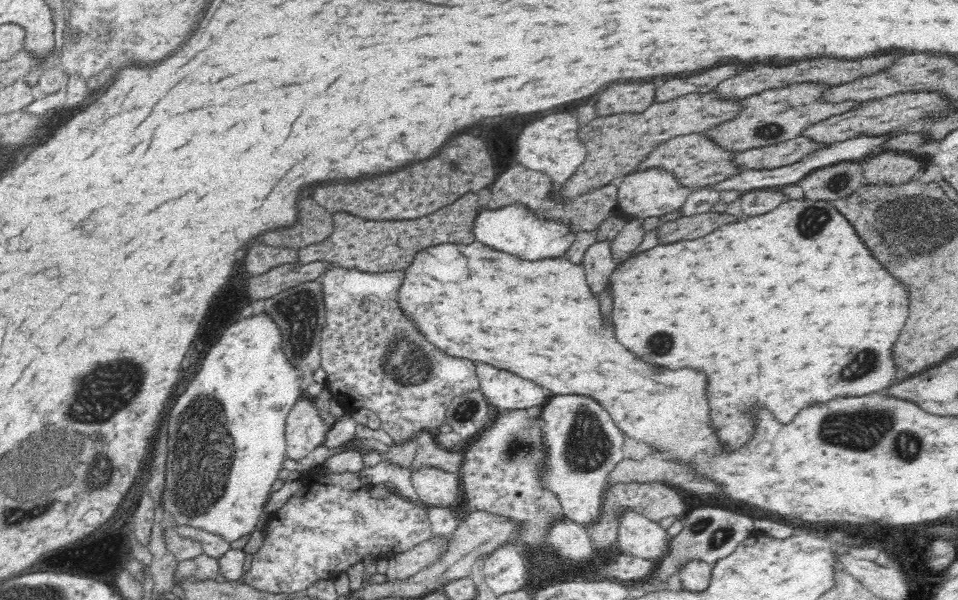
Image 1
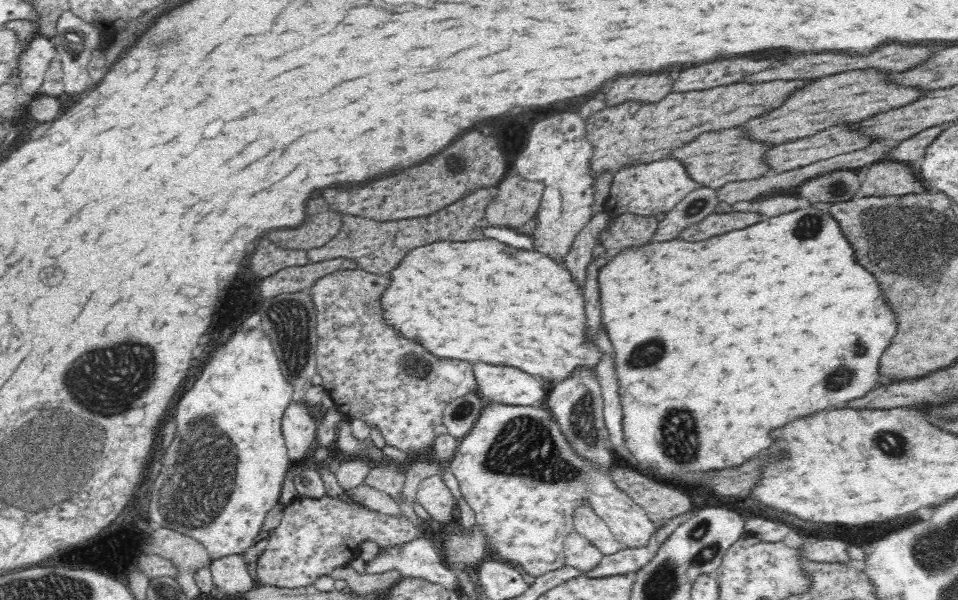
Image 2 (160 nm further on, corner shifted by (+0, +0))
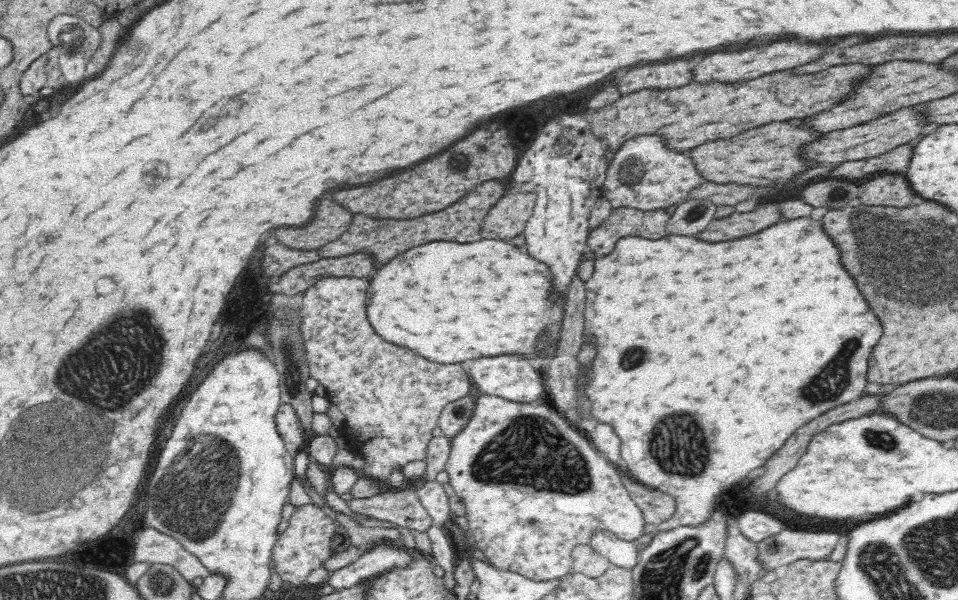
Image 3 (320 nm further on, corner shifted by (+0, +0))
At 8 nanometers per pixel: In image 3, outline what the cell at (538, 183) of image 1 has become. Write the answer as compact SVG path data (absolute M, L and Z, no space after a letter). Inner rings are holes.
M510 185L508 192L502 195L491 207L484 216L482 228L486 230L494 230L498 236L502 238L512 238L524 233L525 226L532 214L537 196L536 191L522 191L517 185Z

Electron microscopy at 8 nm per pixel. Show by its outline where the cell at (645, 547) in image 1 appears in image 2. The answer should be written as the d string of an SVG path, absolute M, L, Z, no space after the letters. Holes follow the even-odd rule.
M490 402L474 428L460 441L448 470L458 480L464 500L475 513L475 522L487 533L492 556L519 564L525 572L537 578L545 572L565 565L563 542L565 536L574 532L574 509L587 499L600 518L609 527L622 548L636 549L648 546L659 527L650 520L646 511L627 494L616 488L610 471L598 473L578 458L560 434L556 422L544 405L508 406Z

